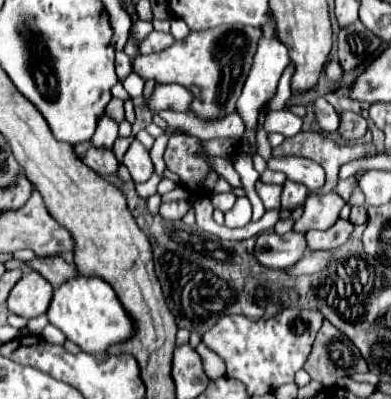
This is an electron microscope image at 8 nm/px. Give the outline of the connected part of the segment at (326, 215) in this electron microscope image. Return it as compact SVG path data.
M337 192L309 196L305 204L305 212L299 220L295 220L293 232L309 232L309 230L327 230L339 220L339 212L345 206L345 200Z

